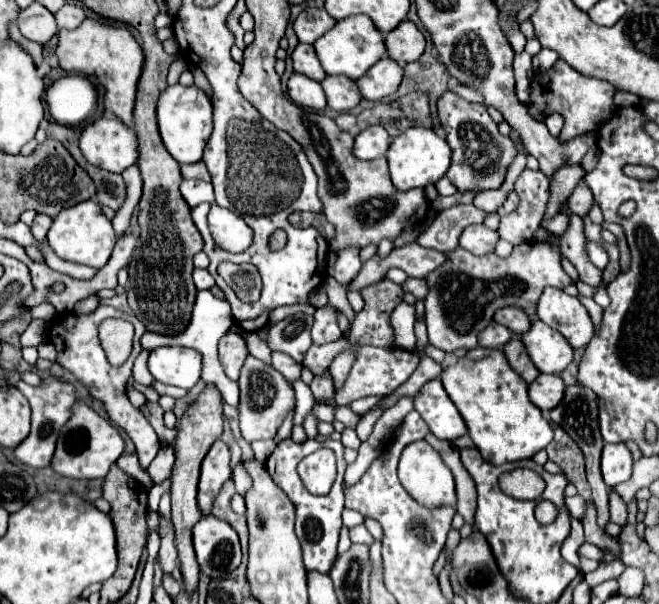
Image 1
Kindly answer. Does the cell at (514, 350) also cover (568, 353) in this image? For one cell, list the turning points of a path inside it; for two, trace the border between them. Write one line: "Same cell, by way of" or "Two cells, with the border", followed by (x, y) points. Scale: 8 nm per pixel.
Two cells, with the border (521, 335), (522, 342), (534, 366), (541, 373)

